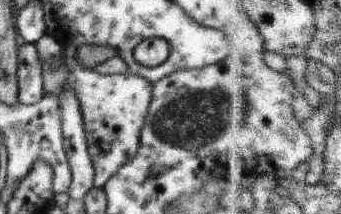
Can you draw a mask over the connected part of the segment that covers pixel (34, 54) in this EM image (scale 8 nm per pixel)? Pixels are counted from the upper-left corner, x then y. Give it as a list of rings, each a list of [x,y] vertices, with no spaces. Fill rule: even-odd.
[[[20,41],[16,77],[19,106],[32,105],[42,99],[41,60],[35,43]]]

